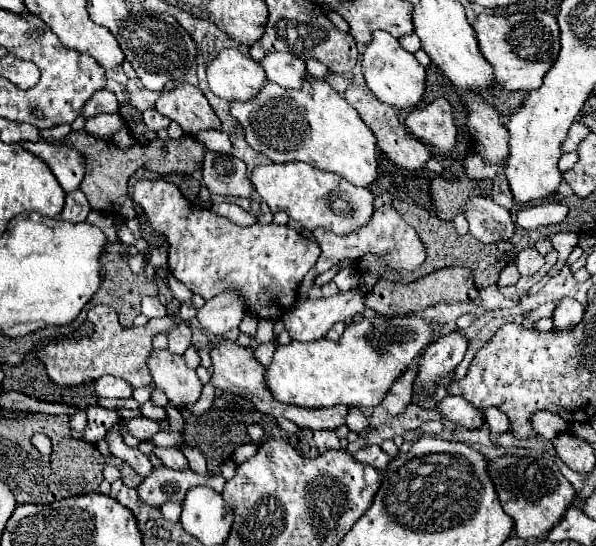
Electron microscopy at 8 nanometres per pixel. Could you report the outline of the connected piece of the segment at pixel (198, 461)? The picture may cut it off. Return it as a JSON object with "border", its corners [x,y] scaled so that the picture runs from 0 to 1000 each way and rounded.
{"border":[[[309,813],[302,824],[305,824],[305,832],[315,839],[319,861],[326,861],[329,868],[339,868],[339,872],[346,872],[346,868],[349,868],[349,861],[346,861],[346,842],[342,842],[342,835],[339,835],[329,821],[322,821],[322,817],[312,817],[312,813]]]}

